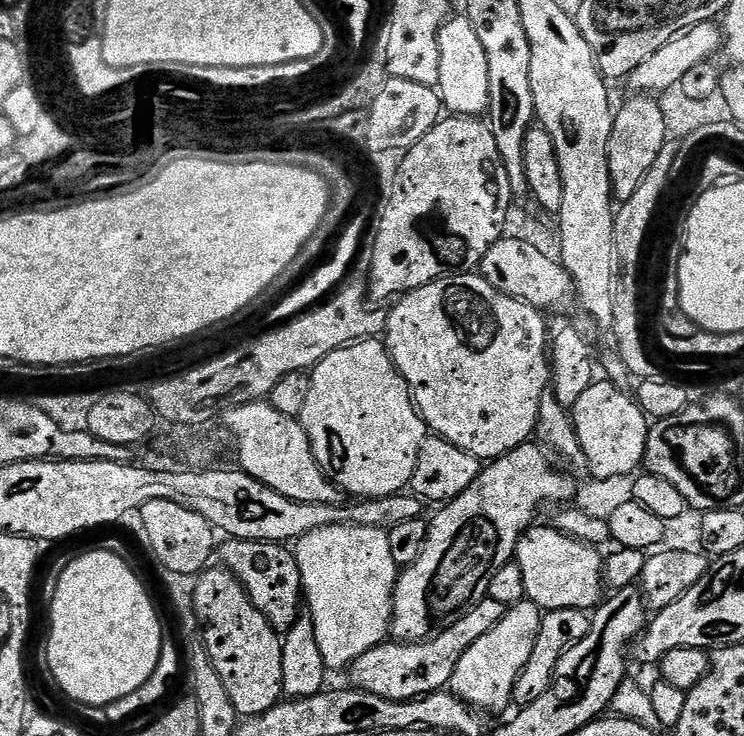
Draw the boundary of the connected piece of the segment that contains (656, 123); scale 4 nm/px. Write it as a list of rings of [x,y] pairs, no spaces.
[[[636,94],[631,98],[633,100],[626,101],[621,108],[619,105],[609,140],[609,178],[612,180],[615,199],[620,202],[625,202],[635,194],[650,174],[652,165],[662,152],[663,144],[670,139],[659,99],[652,94]]]

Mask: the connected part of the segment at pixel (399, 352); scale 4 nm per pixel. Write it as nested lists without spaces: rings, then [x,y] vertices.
[[[457,274],[444,276],[440,280],[430,282],[413,292],[405,292],[391,305],[386,316],[386,347],[392,355],[392,361],[396,363],[396,369],[402,374],[402,378],[408,383],[408,389],[412,391],[412,399],[416,408],[424,417],[424,423],[435,435],[449,440],[454,446],[474,454],[482,462],[491,462],[504,456],[510,450],[529,443],[536,431],[536,423],[540,417],[542,398],[550,388],[550,331],[544,325],[541,309],[528,304],[524,300],[515,300],[505,292],[498,291],[485,276],[479,274]]]

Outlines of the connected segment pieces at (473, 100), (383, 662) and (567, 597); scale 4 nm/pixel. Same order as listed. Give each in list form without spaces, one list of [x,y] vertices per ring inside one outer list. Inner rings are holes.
[[[453,15],[440,27],[438,50],[442,54],[438,91],[443,107],[458,116],[483,117],[490,102],[490,65],[486,62],[486,49],[467,15]]]
[[[483,600],[468,612],[464,613],[451,628],[443,629],[421,644],[407,642],[385,642],[374,646],[374,650],[366,650],[362,658],[358,658],[350,666],[351,683],[362,692],[378,694],[378,698],[391,700],[416,700],[420,696],[429,696],[432,692],[447,689],[452,683],[454,666],[458,666],[458,658],[502,622],[506,606],[502,602]]]
[[[554,526],[540,527],[529,528],[516,547],[514,563],[522,570],[525,597],[533,600],[544,612],[563,608],[595,609],[606,592],[605,557],[600,556],[601,549],[591,544],[583,544],[581,540],[558,531]]]

